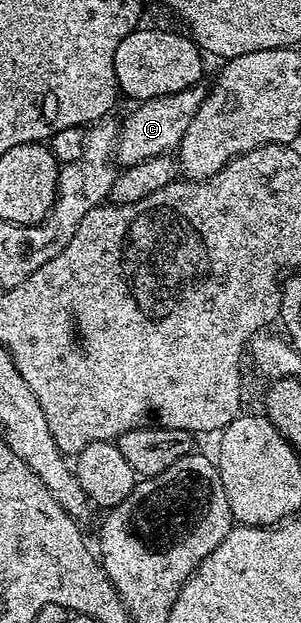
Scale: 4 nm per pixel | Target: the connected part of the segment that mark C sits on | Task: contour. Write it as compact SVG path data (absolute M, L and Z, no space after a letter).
M202 82L182 89L181 92L170 93L168 96L151 98L134 106L134 110L127 116L118 128L116 143L116 158L123 166L133 166L142 160L156 158L160 154L175 151L186 134L190 122L198 108L205 102L209 94L209 87Z

